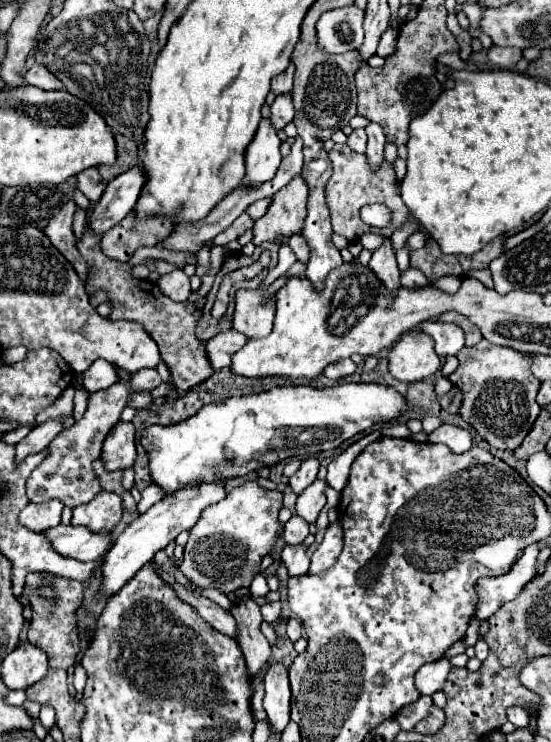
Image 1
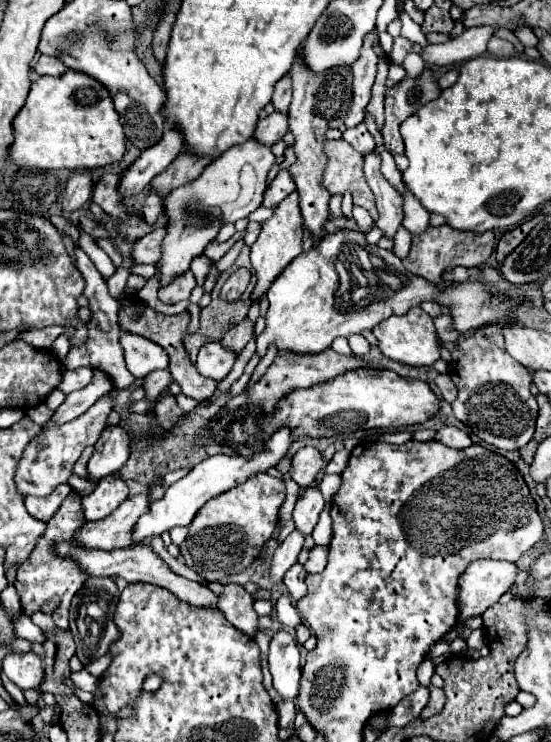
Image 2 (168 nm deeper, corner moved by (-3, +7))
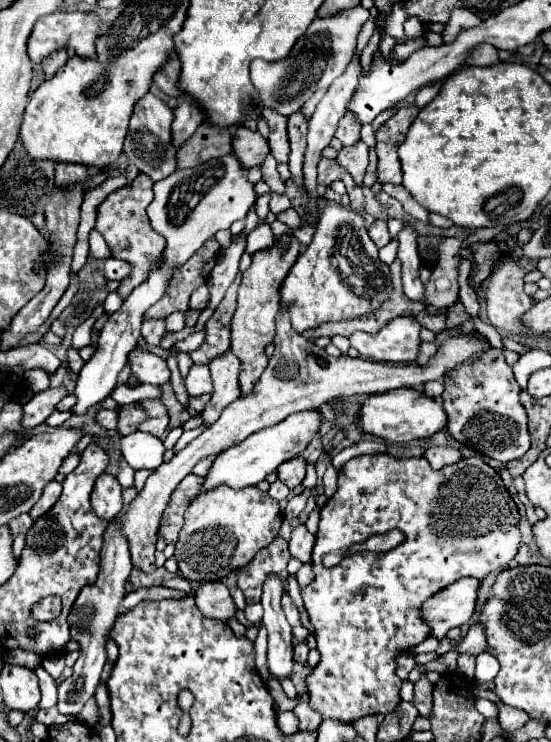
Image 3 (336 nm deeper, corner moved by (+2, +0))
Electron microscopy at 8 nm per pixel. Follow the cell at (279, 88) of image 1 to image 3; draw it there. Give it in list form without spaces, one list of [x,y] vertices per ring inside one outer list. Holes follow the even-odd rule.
[[[263,107],[261,115],[267,119],[269,123],[269,147],[273,157],[279,163],[287,163],[287,155],[289,155],[289,141],[287,141],[287,117],[277,113],[275,109]]]

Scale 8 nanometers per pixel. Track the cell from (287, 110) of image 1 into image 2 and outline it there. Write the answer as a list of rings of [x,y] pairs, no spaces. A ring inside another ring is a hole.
[[[272,112],[270,116],[266,116],[264,120],[258,120],[256,130],[254,130],[254,138],[260,144],[272,146],[278,140],[282,140],[282,136],[288,132],[288,116],[282,112]]]

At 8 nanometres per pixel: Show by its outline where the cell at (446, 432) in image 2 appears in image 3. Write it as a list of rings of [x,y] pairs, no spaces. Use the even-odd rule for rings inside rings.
[[[447,445],[445,447],[429,447],[423,457],[429,459],[433,469],[441,469],[449,463],[457,463],[461,459],[461,451],[455,447],[447,447]]]

